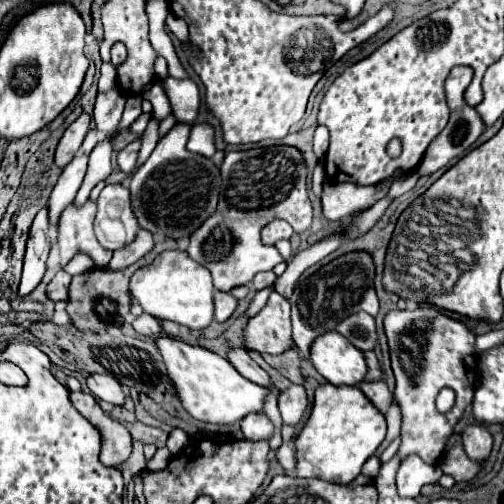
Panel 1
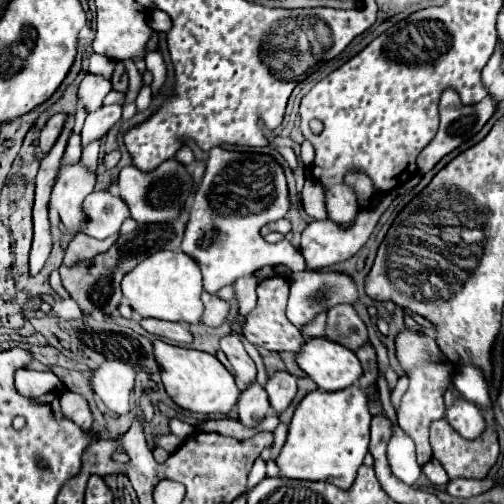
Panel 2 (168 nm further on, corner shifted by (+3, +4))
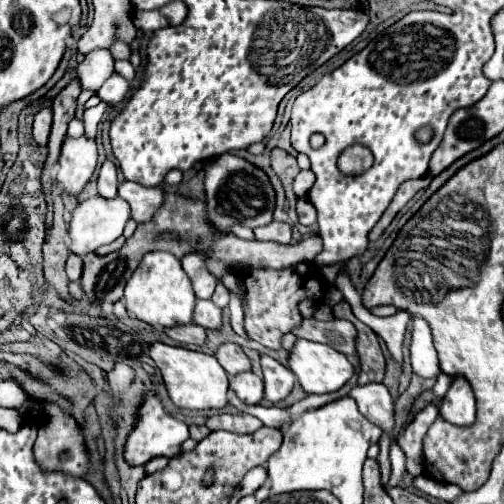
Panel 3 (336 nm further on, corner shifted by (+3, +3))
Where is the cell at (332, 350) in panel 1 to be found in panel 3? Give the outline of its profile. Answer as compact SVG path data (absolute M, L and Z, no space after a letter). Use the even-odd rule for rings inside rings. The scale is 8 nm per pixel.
M306 339L296 341L294 349L290 351L288 367L308 395L338 391L354 375L354 367L346 355L328 345Z

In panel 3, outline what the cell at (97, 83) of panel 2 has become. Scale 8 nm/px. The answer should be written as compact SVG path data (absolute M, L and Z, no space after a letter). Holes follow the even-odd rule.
M94 49L92 53L86 53L84 63L78 65L78 79L82 83L82 89L98 91L100 85L114 73L114 59L108 49Z

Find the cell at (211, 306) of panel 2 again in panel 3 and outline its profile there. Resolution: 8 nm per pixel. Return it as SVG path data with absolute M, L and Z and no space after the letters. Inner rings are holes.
M198 301L194 309L194 323L204 329L220 329L222 311L212 301Z

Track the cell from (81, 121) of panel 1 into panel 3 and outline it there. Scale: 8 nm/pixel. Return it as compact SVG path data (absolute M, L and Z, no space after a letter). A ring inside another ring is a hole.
M44 107L34 117L34 141L38 145L46 145L50 129L52 129L52 109Z

